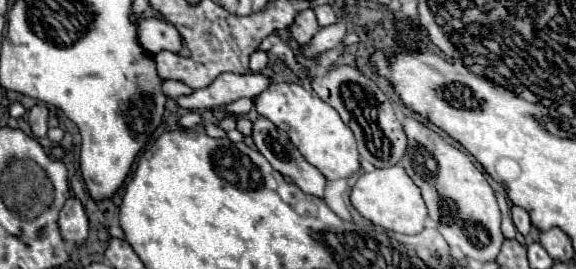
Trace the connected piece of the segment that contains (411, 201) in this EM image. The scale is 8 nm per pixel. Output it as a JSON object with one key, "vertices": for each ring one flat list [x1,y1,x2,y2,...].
{"vertices":[[389,166,389,168,377,168,371,174,359,176,351,190,351,204,355,210,371,220,377,226,383,226,385,230,399,232,399,234,419,234,425,228,427,208,421,198,419,186,407,176,407,172,401,166]]}

